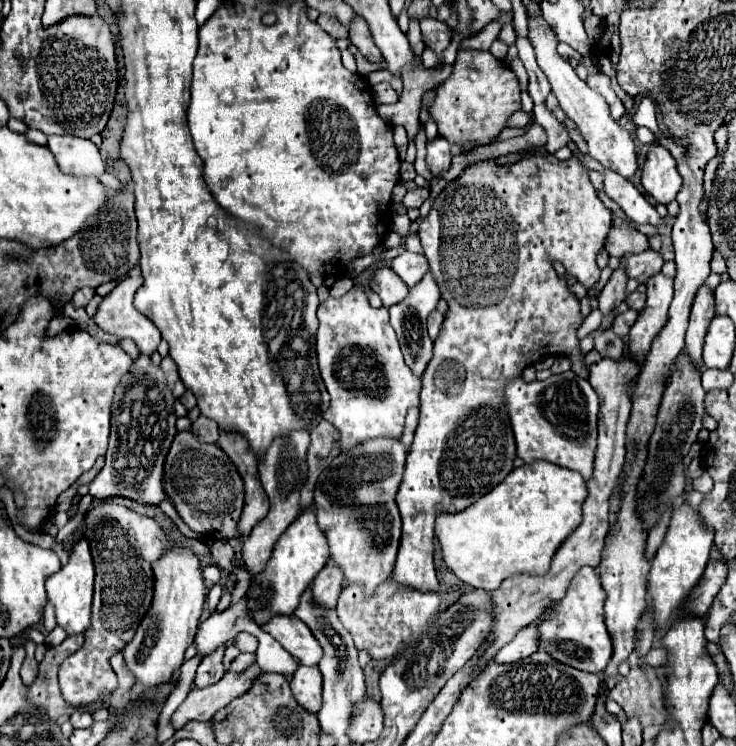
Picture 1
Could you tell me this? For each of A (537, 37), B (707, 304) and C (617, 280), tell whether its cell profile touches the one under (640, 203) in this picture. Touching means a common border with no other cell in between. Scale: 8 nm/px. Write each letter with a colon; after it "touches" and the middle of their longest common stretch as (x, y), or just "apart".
A: touches (617, 172)
B: apart
C: apart

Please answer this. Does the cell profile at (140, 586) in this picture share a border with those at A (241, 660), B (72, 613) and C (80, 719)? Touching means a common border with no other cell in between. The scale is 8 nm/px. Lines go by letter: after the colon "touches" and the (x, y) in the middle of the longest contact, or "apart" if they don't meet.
A: apart
B: touches (93, 581)
C: touches (81, 707)

